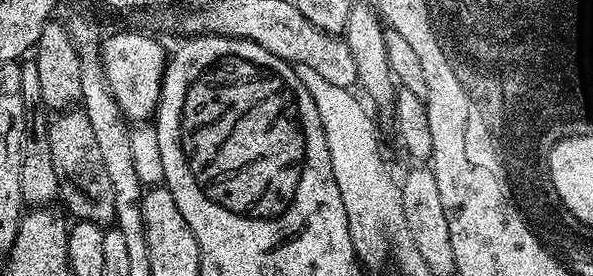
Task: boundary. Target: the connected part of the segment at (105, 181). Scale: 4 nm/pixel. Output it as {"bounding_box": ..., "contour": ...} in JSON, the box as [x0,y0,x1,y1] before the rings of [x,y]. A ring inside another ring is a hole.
{"bounding_box":[48,110,116,226],"contour":[[[82,110],[59,113],[49,123],[48,137],[55,174],[59,180],[59,199],[73,215],[72,218],[101,226],[111,225],[116,217],[114,188],[88,116]]]}

